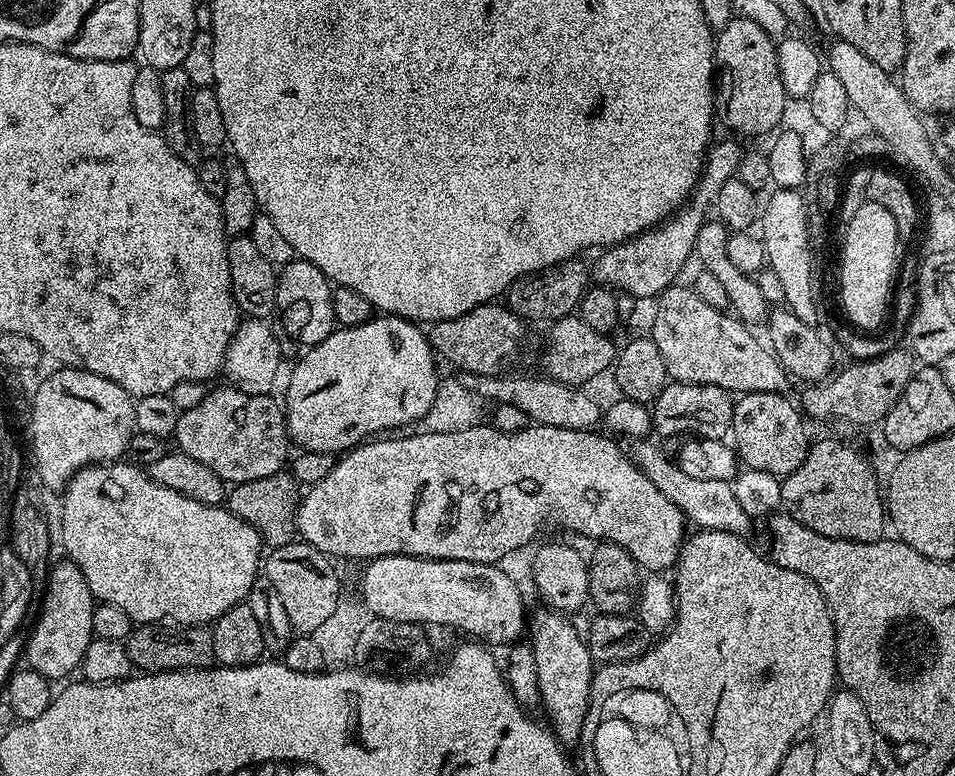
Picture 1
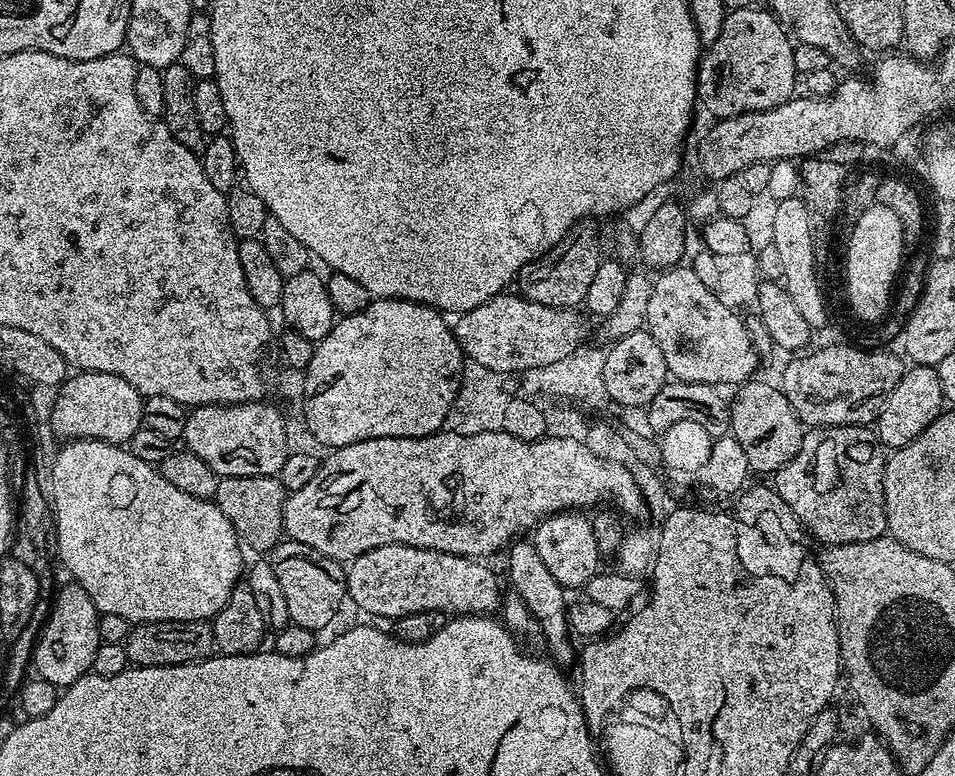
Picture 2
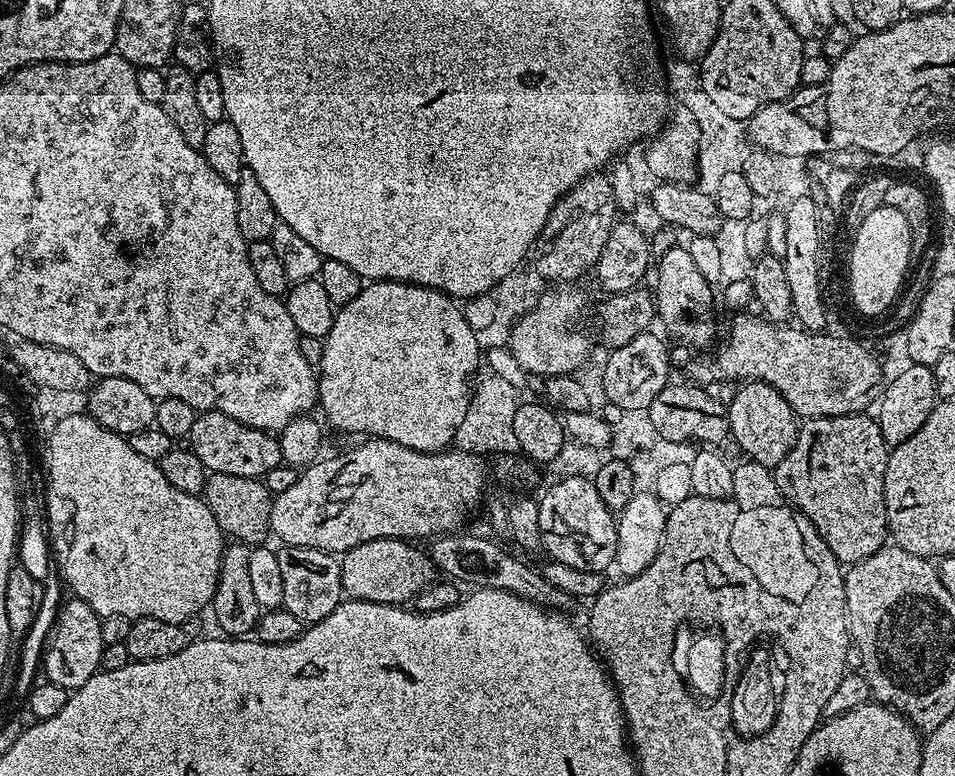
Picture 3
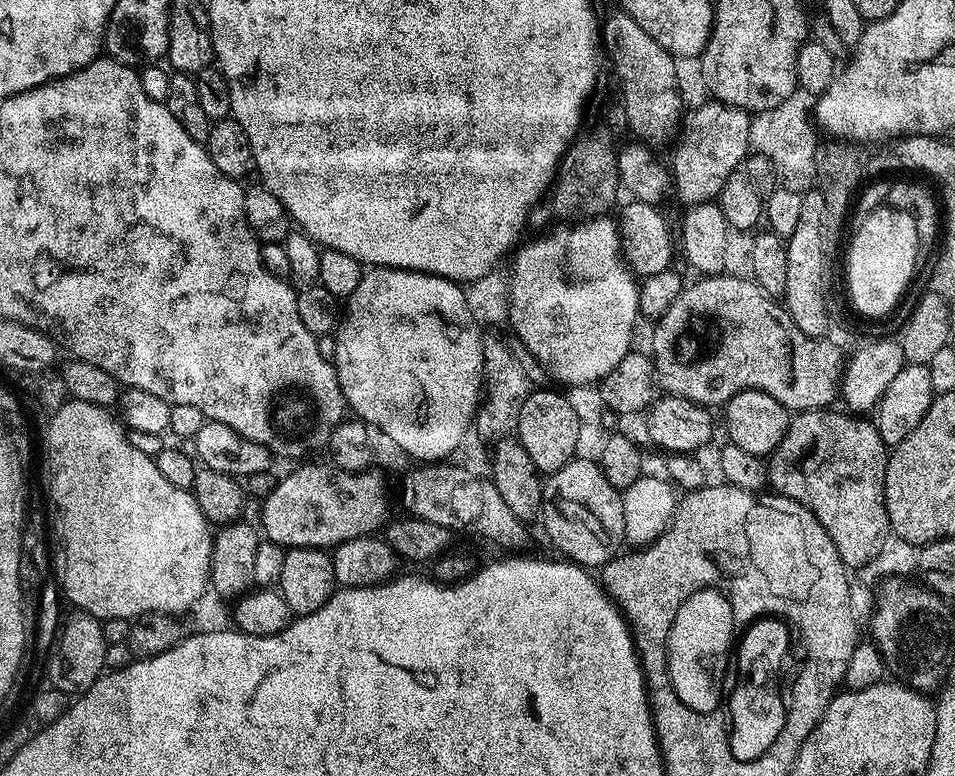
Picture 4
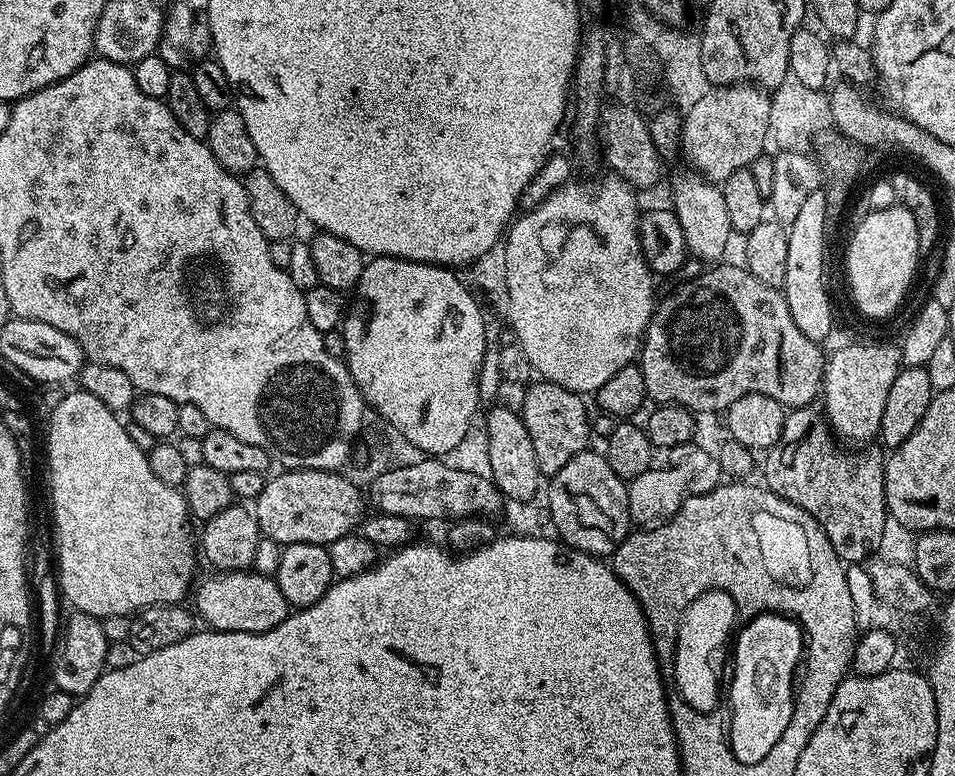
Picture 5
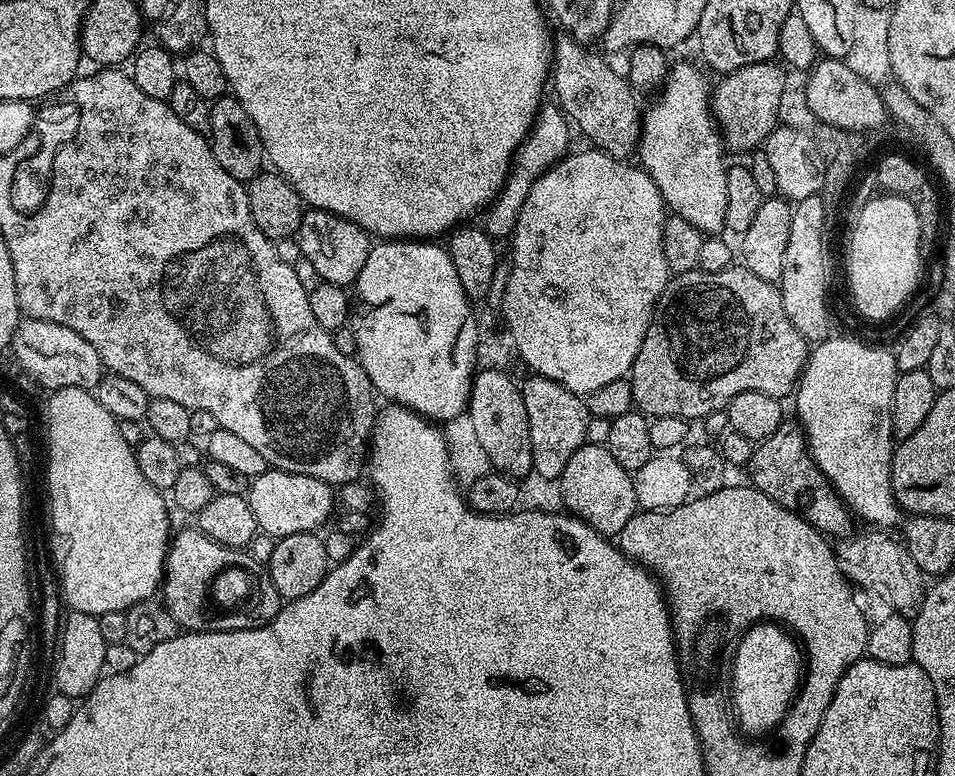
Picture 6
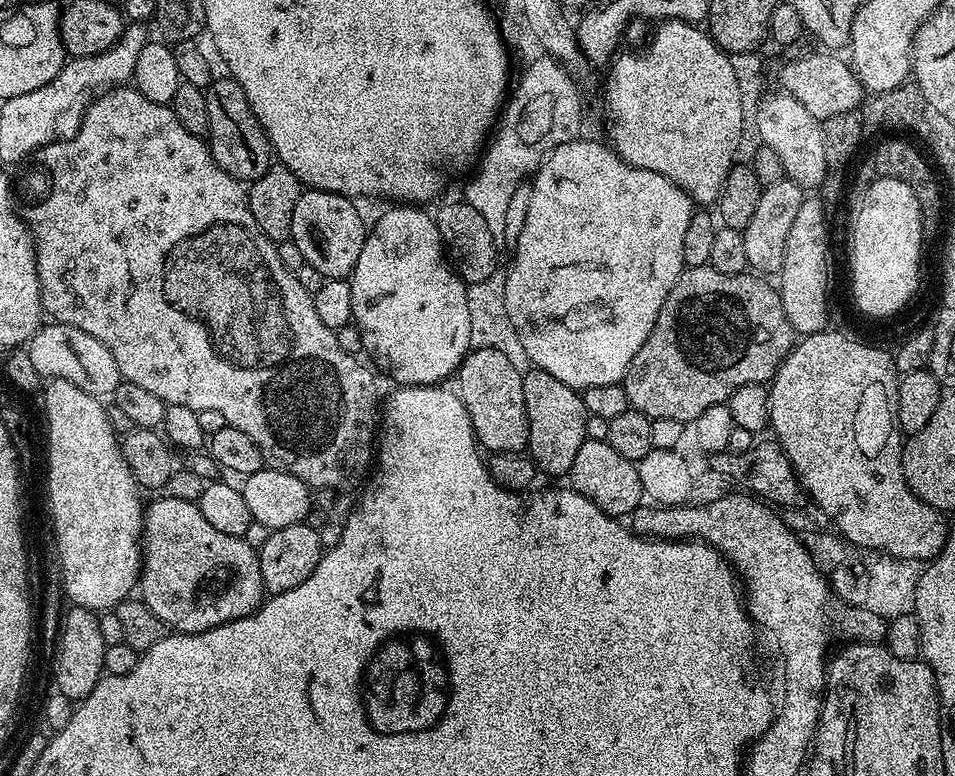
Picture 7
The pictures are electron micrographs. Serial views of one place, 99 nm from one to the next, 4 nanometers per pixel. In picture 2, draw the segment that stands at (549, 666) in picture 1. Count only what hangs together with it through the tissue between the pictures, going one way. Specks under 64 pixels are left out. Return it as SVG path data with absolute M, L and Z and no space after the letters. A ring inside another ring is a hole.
M520 538L515 541L507 549L508 555L508 584L516 589L521 595L523 602L529 608L533 621L539 626L540 632L544 635L544 640L548 643L551 659L561 666L567 666L573 663L574 648L572 652L572 644L570 639L570 629L567 620L566 590L558 581L550 574L550 570L546 570L546 562L542 562L542 558L538 558L538 550L532 545L531 539Z

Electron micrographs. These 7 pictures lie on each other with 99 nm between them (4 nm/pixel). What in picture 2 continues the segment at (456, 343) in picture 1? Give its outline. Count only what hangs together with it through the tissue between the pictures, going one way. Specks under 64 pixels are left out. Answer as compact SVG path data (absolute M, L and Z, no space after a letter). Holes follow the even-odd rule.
M500 293L455 319L456 341L471 363L510 376L512 372L521 374L526 369L548 366L579 351L586 330L581 311L530 303L517 293L510 293Z

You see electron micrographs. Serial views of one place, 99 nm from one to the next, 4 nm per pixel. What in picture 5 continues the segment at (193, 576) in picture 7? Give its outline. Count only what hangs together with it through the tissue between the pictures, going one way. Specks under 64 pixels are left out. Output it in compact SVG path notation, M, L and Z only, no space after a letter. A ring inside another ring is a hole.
M255 570L239 571L239 572L223 572L213 571L213 576L208 576L204 581L197 583L194 588L194 596L196 592L196 608L199 619L205 620L209 629L217 632L265 632L266 630L274 630L274 626L278 626L290 615L290 606L286 602L286 598L282 598L282 590L278 590L275 579L271 576L263 576Z

